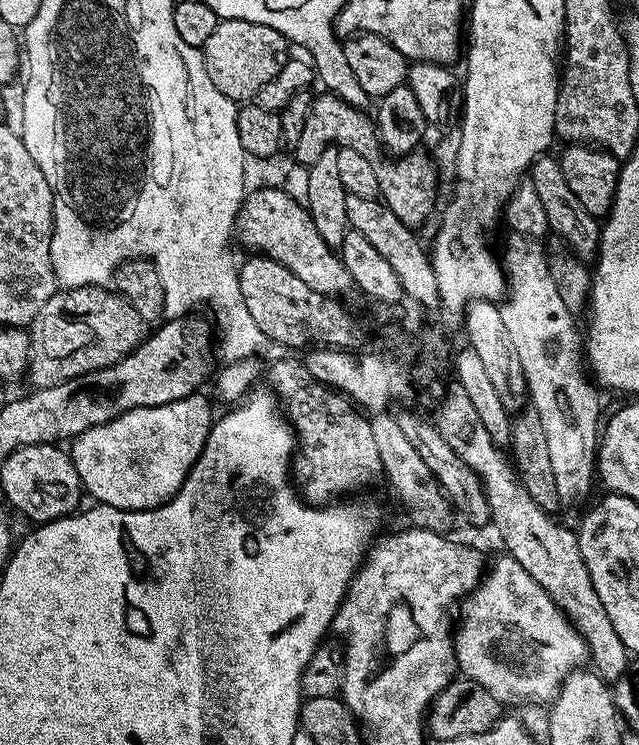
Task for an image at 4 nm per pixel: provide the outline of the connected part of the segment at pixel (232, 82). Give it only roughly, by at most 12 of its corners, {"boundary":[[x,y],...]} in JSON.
{"boundary":[[221,20],[203,46],[210,82],[237,102],[286,66],[278,30]]}

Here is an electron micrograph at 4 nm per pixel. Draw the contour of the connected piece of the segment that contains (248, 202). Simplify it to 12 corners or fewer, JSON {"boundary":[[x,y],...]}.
{"boundary":[[283,187],[249,191],[234,232],[310,290],[353,291],[339,251]]}

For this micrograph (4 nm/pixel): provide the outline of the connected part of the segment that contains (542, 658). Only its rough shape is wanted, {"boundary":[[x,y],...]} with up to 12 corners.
{"boundary":[[513,556],[459,601],[459,671],[547,705],[589,663]]}

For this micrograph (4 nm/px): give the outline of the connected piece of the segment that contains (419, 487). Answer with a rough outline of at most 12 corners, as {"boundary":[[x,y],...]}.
{"boundary":[[395,415],[371,417],[383,475],[413,525],[447,533],[454,509]]}

